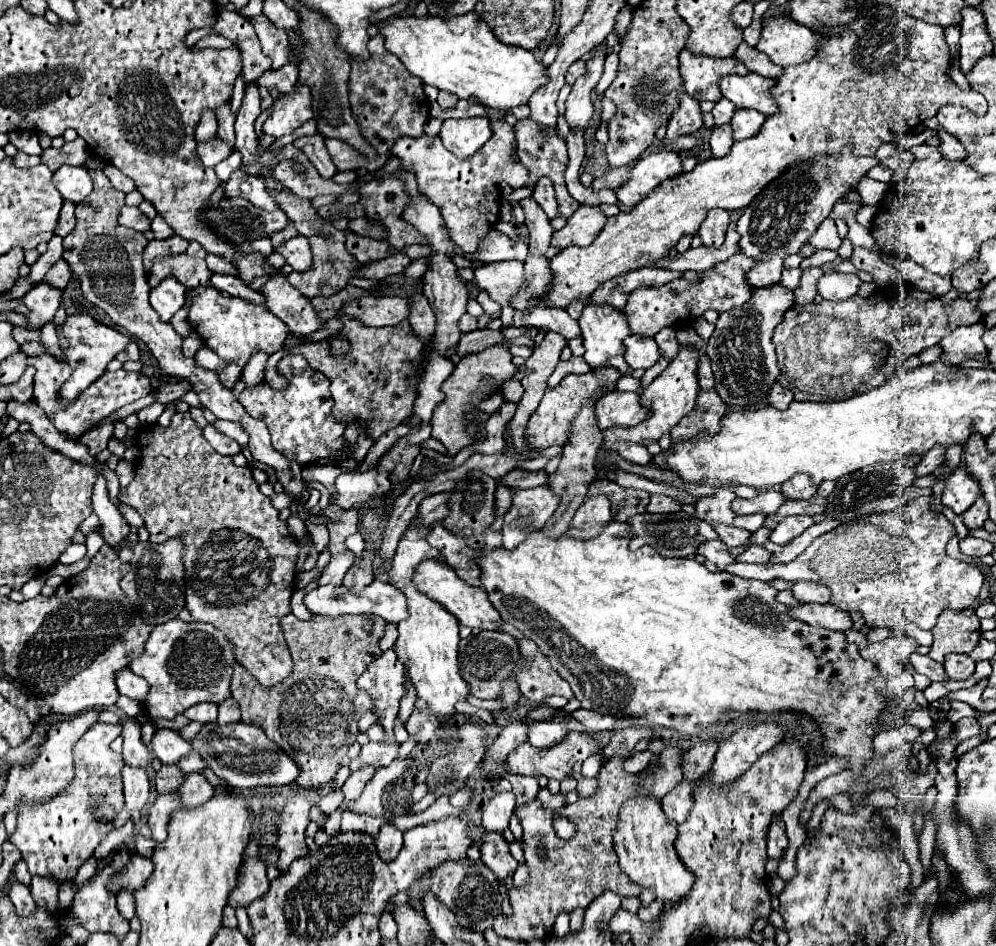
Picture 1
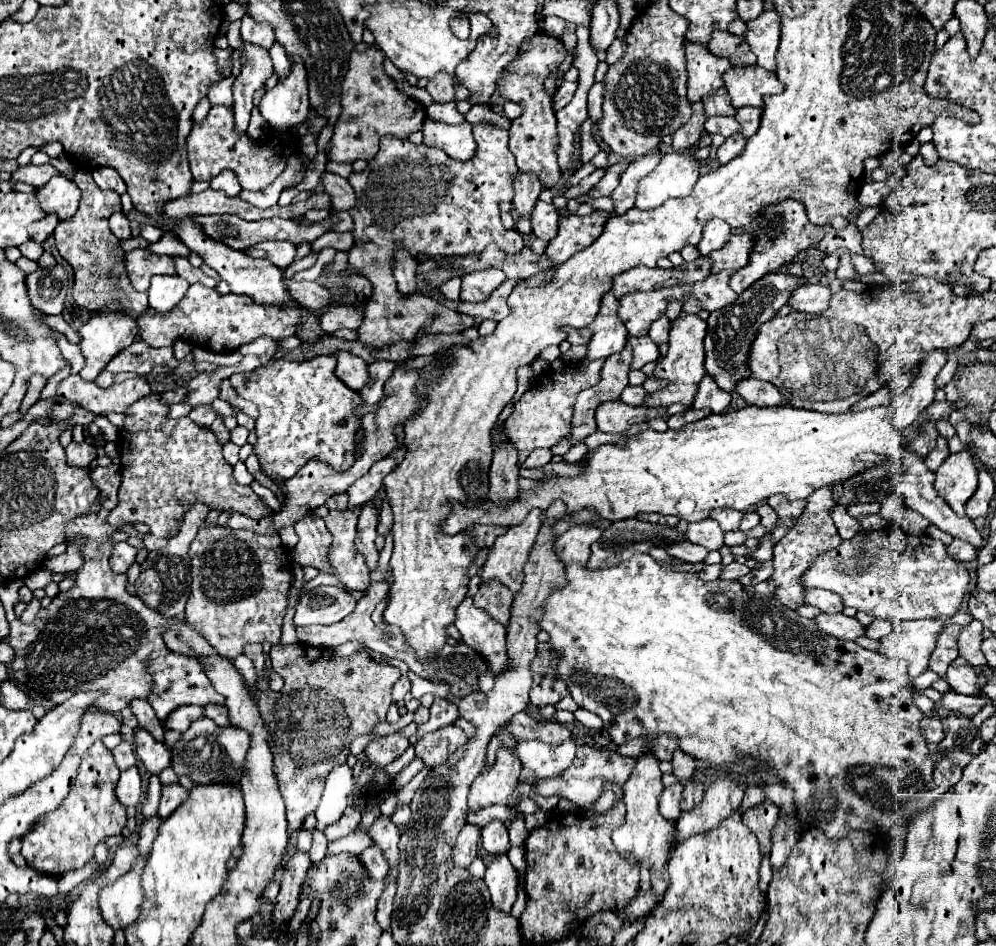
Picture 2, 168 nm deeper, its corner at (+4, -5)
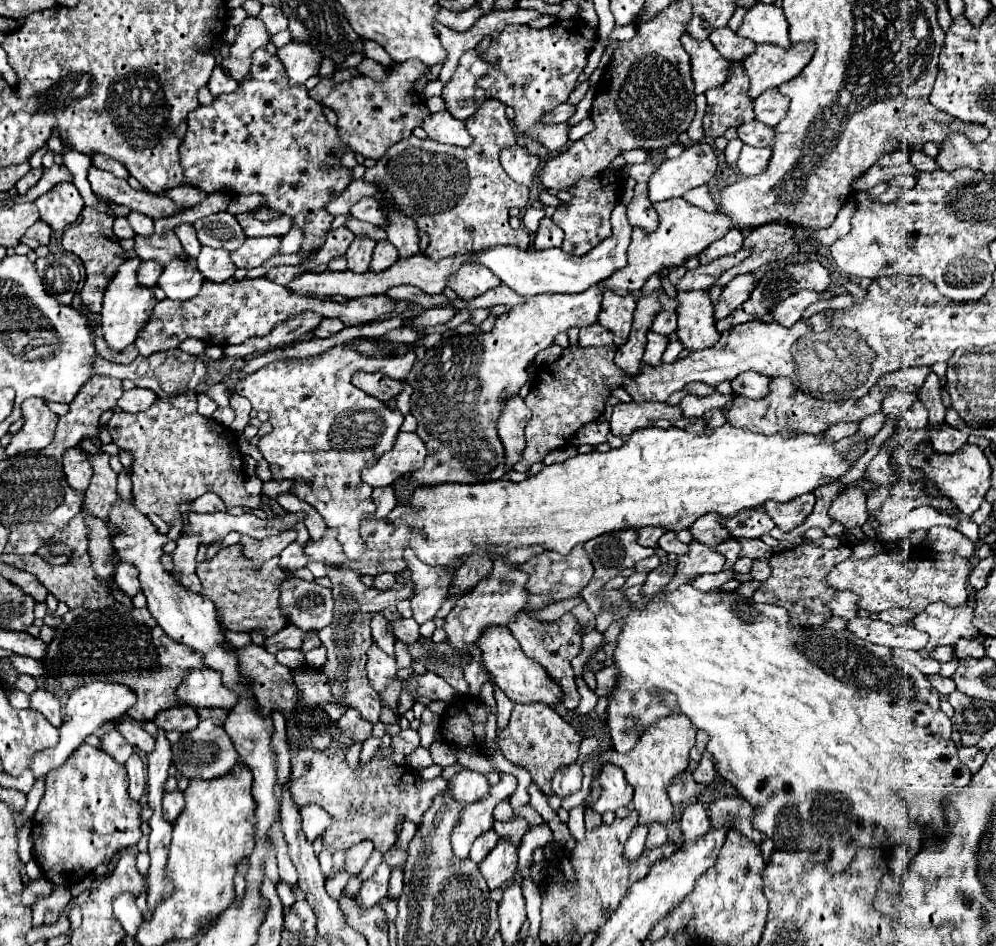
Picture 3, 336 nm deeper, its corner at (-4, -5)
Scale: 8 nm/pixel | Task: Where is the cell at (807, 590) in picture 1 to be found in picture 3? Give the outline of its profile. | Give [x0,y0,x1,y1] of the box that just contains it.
[828,592,858,620]

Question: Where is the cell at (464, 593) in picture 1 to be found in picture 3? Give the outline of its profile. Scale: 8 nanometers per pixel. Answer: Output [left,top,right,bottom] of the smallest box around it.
[478,628,562,704]

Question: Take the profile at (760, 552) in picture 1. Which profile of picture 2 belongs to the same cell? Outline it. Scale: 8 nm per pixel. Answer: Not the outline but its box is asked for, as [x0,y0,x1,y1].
[722,562,750,580]

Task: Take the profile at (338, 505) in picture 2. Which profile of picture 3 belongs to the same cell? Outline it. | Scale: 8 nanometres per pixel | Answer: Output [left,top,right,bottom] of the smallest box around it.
[234,344,416,558]

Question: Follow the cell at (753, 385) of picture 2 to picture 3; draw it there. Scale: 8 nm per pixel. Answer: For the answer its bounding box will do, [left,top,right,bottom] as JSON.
[732,372,770,398]

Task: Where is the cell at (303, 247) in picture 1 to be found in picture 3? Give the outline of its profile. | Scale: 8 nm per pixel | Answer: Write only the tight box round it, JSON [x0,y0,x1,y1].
[230,236,280,268]

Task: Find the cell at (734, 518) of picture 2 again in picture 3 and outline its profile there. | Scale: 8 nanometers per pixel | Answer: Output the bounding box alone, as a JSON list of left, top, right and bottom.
[688,514,730,546]

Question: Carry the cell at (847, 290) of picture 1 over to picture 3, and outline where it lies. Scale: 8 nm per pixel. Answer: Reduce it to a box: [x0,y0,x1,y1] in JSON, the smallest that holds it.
[770,290,820,328]

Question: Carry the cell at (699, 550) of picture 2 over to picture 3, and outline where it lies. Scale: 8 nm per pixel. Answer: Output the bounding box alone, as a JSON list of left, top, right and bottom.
[660,532,688,556]

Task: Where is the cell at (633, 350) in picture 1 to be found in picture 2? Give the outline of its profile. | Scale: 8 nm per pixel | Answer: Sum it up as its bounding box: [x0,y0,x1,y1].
[628,338,658,370]

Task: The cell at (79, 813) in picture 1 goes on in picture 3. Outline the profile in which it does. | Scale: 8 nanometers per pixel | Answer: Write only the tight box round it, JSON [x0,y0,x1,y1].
[32,744,140,886]

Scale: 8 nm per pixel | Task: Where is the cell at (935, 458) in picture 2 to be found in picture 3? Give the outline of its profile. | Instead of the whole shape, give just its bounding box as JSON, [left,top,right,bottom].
[932,422,968,454]

